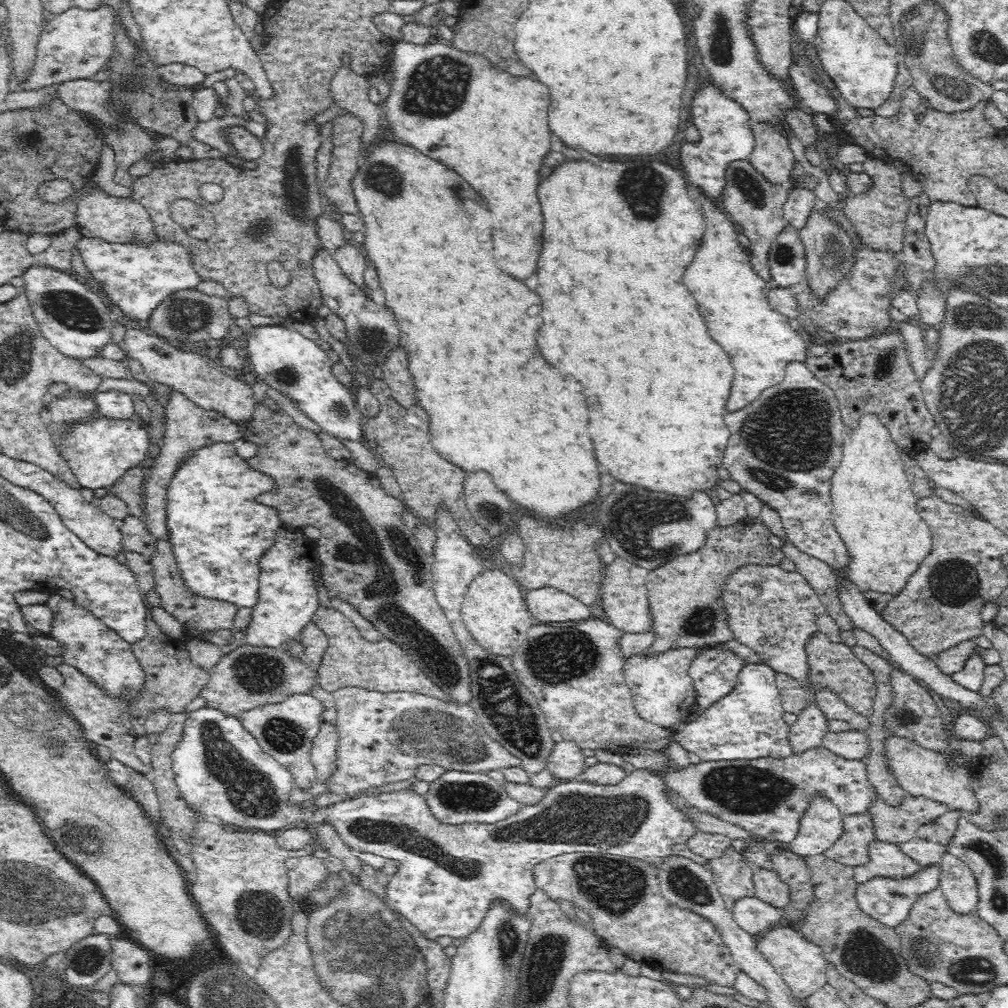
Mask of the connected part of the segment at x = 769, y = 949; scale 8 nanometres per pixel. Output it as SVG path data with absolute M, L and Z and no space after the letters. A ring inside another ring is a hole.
M779 925L770 928L762 940L756 941L757 949L774 967L776 973L784 979L792 994L800 1001L810 996L814 990L826 984L825 971L828 965L822 949L813 942L806 940L804 935L794 926Z

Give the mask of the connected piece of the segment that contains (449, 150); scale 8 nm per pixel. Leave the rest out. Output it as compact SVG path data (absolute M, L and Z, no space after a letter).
M405 39L395 41L391 58L395 75L389 95L382 102L382 116L402 142L446 164L468 184L472 184L476 192L480 192L494 216L494 258L498 260L498 266L502 272L518 280L528 278L534 274L538 252L542 250L542 214L536 190L540 184L542 160L550 152L550 130L546 118L550 104L548 88L532 78L510 76L494 68L488 59L476 54L464 54L446 42L418 45Z

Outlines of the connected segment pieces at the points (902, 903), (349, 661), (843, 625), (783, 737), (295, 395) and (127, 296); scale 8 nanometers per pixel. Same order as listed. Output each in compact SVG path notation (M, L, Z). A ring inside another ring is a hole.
M931 865L911 877L901 879L871 878L869 881L857 885L855 900L860 910L863 910L869 917L878 920L883 925L895 928L907 920L912 904L918 899L918 894L930 892L932 888L938 887L940 872L940 865Z
M322 608L318 614L321 617L318 624L326 634L329 644L321 662L315 666L319 670L320 687L323 690L334 693L343 687L360 687L386 693L408 691L426 694L426 697L438 698L439 701L461 704L431 682L428 675L424 674L424 671L414 664L411 657L394 642L386 638L379 642L369 642L342 613L334 609L331 609L328 614L322 614L321 611L323 611Z
M864 412L856 427L845 431L839 456L840 462L830 478L830 501L833 523L846 546L848 562L842 570L835 570L835 565L811 558L788 541L781 550L794 562L797 571L822 601L825 614L831 616L842 632L855 627L845 610L839 607L840 585L850 581L861 593L890 592L895 596L906 586L910 574L918 570L932 543L930 529L917 509L918 498L912 492L898 447L877 414Z
M764 663L746 664L738 672L737 684L732 692L697 715L692 715L687 720L676 722L670 726L671 742L676 742L694 756L698 756L699 761L703 762L790 757L793 750L789 739L789 726L783 719L784 712L774 680L774 670Z
M254 326L247 338L247 352L254 372L259 374L270 386L288 397L307 417L318 424L319 428L334 437L360 441L363 417L355 402L354 392L350 387L340 383L331 373L332 362L320 346L313 340L302 336L288 327Z
M160 234L152 239L132 236L126 242L82 236L76 249L90 276L102 286L105 294L109 294L113 306L120 308L124 316L136 320L148 319L152 310L172 292L196 288L203 280L194 268L187 245L167 240Z

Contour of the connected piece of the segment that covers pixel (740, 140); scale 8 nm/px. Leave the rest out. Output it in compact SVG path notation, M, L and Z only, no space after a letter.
M712 81L710 86L700 86L692 100L692 118L694 126L700 132L700 142L682 142L680 144L680 162L686 180L707 196L711 202L720 204L728 164L738 160L749 161L755 146L755 137L751 129L751 118L748 111L728 94L718 88Z

